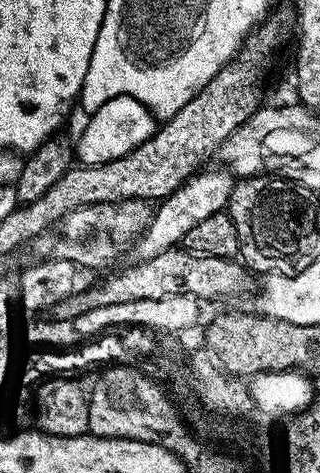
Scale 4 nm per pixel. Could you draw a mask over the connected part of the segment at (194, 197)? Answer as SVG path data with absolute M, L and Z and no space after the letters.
M225 168L208 169L196 173L169 198L161 199L159 206L162 207L153 213L148 227L138 240L139 259L151 258L165 250L175 249L185 239L186 234L192 232L196 224L200 224L200 220L208 220L208 216L223 213L229 207L236 181L235 175Z

